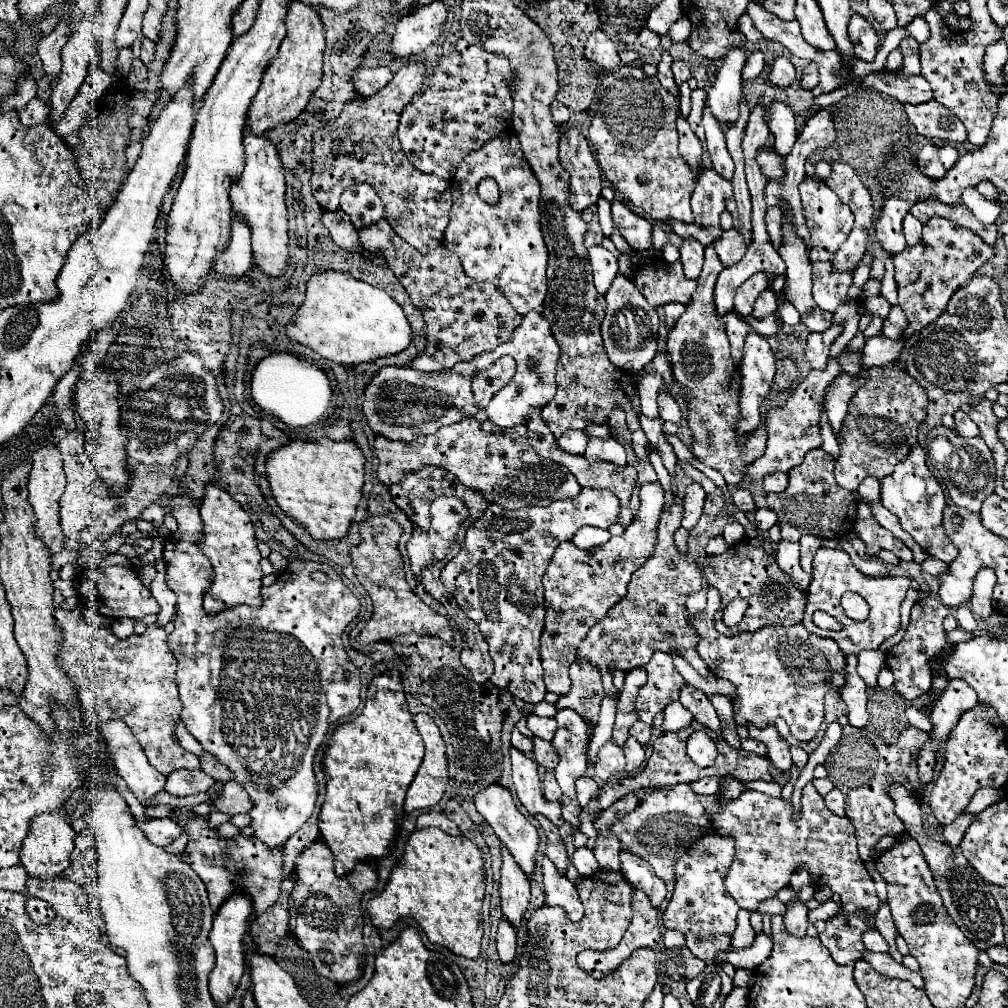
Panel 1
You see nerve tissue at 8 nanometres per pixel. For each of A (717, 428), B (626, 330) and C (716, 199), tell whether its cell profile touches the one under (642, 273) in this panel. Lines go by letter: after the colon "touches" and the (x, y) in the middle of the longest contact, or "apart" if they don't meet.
A: touches (693, 292)
B: touches (642, 294)
C: apart

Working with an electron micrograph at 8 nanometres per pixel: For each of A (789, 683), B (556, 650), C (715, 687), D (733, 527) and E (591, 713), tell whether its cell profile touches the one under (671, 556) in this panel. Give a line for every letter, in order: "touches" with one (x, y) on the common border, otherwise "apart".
A: touches (697, 644)
B: touches (626, 588)
C: touches (689, 663)
D: apart
E: touches (597, 671)

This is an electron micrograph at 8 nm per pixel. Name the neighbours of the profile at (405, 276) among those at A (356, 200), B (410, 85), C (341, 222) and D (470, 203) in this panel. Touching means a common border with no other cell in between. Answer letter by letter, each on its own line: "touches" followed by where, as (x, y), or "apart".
A: touches (369, 223)
B: touches (407, 240)
C: touches (359, 242)
D: touches (483, 280)

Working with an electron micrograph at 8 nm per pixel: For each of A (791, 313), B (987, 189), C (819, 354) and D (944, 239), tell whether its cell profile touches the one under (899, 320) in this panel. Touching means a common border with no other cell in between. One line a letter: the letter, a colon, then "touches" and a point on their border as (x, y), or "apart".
A: apart
B: apart
C: apart
D: touches (905, 317)

